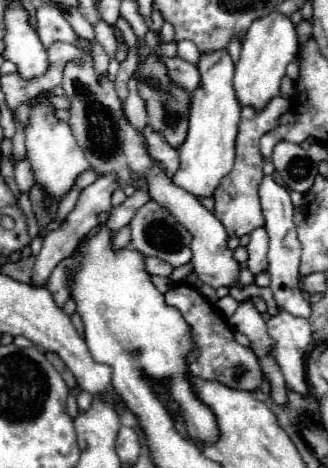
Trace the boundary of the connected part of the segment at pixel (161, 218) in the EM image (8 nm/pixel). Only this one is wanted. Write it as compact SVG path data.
M146 203L142 209L138 209L134 219L130 221L130 227L132 227L132 247L136 247L146 257L158 257L174 267L182 267L182 265L190 263L190 259L192 259L190 233L188 231L184 233L184 227L180 223L176 223L158 203Z

